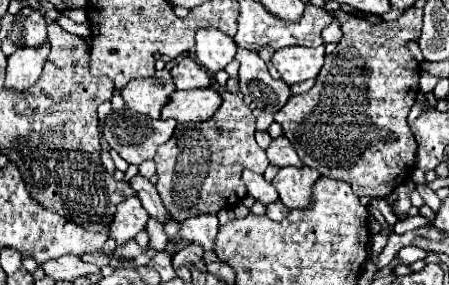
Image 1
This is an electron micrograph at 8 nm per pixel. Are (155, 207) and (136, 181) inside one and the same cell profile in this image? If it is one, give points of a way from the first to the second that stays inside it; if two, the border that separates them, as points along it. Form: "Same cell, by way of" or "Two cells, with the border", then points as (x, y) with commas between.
Same cell, by way of (152, 192)

